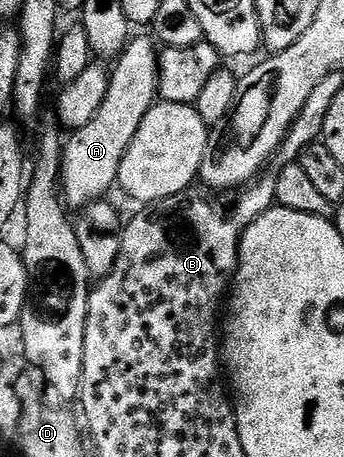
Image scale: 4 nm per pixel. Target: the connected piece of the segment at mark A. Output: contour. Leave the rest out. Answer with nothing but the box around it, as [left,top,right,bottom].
[60,36,160,211]

